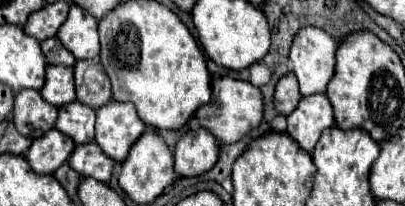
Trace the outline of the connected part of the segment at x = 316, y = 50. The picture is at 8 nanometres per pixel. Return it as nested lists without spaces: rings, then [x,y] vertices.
[[[304,27],[290,47],[290,71],[300,83],[302,95],[324,93],[334,73],[338,43],[318,27]]]

